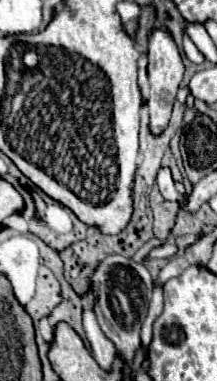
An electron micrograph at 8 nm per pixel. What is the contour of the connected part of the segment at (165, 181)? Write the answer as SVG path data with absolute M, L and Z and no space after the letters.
M162 168L162 170L158 172L158 188L160 188L160 194L162 194L166 200L170 200L170 202L182 202L182 196L176 192L168 168Z

